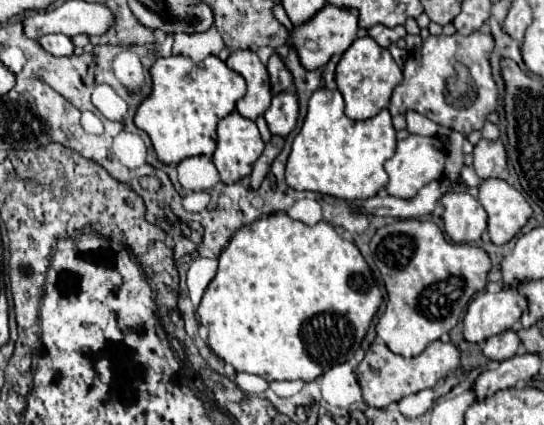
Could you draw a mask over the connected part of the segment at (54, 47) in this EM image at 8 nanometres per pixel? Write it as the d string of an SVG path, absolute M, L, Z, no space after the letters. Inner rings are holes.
M51 35L51 37L39 37L39 43L43 45L45 51L49 51L55 57L65 57L65 55L73 55L73 41L69 37L63 35Z

